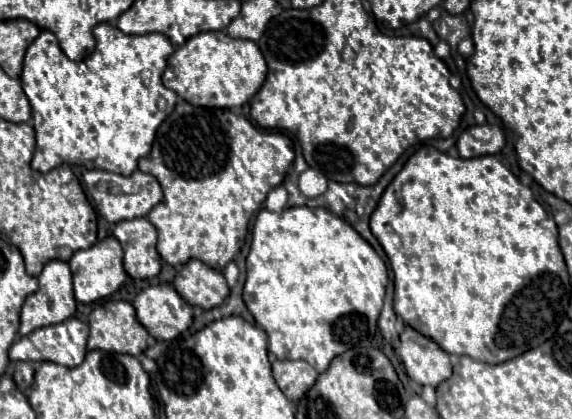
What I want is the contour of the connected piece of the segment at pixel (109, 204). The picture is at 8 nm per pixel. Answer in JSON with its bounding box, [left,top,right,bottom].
[83,170,163,224]

